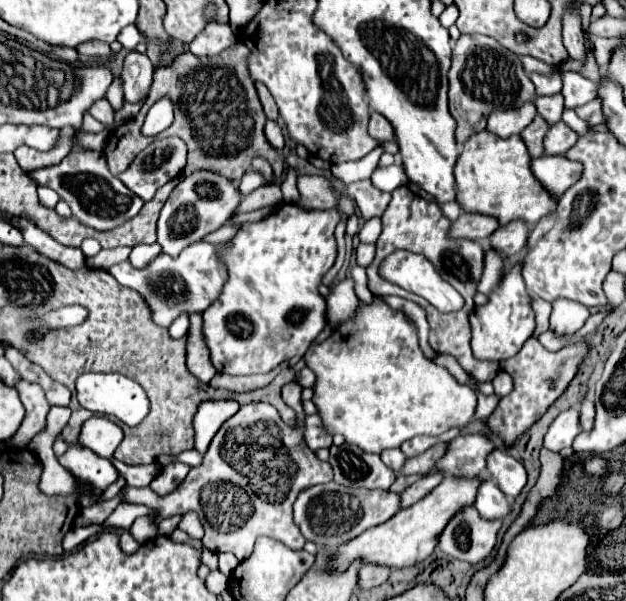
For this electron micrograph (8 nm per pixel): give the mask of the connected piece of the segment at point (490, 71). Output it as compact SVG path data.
M461 35L453 47L453 65L449 69L449 111L453 119L457 121L457 143L465 143L471 135L479 133L487 125L487 115L493 109L515 109L525 101L531 101L535 95L535 89L531 85L531 79L523 71L521 57L511 53L509 49L503 49L503 45L487 35Z

